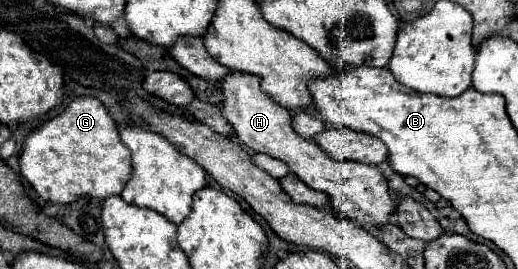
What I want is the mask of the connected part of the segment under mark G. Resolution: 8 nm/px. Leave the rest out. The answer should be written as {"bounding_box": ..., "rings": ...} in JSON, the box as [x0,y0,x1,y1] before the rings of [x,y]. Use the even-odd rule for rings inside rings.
{"bounding_box":[19,98,131,204],"rings":[[[75,98],[63,114],[47,120],[23,142],[19,156],[21,176],[29,180],[35,192],[55,204],[71,204],[79,198],[107,198],[121,194],[131,168],[131,152],[119,138],[119,130],[111,114],[97,98]]]}

